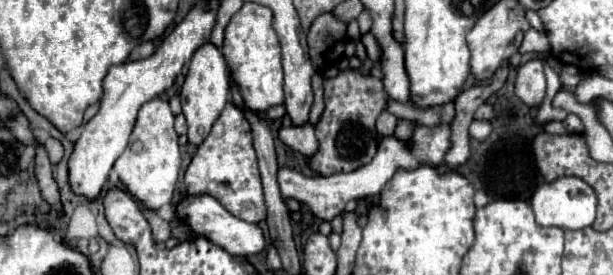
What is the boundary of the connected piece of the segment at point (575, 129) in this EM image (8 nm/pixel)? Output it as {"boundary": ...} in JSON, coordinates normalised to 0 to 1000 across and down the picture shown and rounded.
{"boundary":[[[927,415],[927,422],[917,436],[917,451],[920,451],[920,465],[923,465],[930,487],[943,487],[943,480],[953,473],[949,436],[946,436],[940,415]]]}

